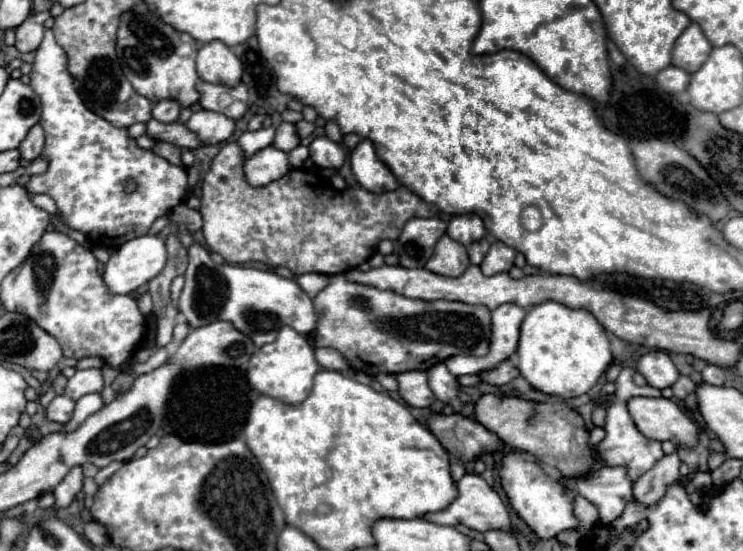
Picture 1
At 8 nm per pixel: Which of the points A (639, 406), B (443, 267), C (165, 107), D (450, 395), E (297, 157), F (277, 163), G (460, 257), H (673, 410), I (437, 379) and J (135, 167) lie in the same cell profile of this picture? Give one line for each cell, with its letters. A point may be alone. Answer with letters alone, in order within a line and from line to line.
A H
B G
C
D I
E
F
J

